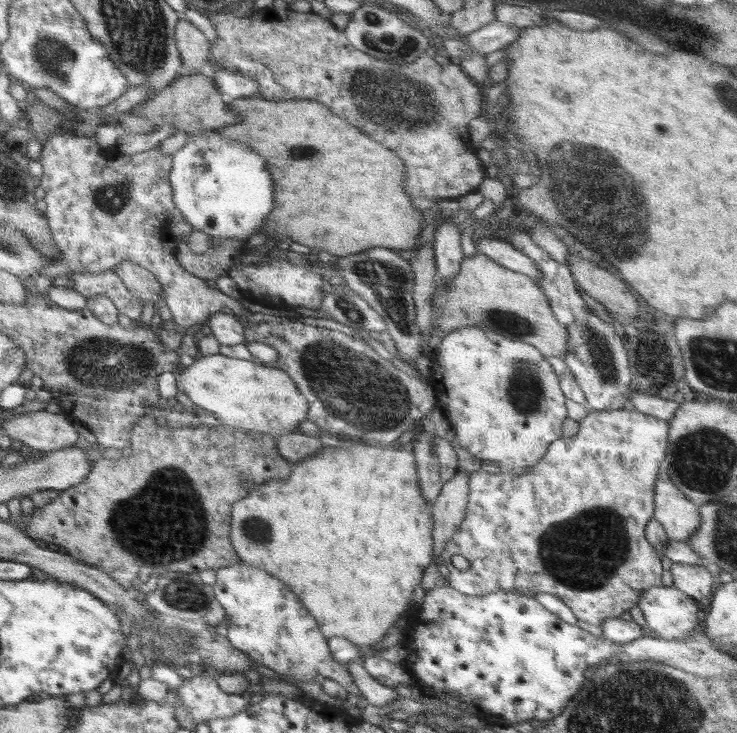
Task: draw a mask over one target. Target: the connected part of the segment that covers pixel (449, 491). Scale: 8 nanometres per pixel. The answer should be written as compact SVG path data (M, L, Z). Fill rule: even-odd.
M462 469L456 472L452 480L445 482L440 494L430 504L432 520L434 520L433 536L433 558L443 564L441 554L448 544L448 540L454 536L456 528L464 520L467 503L468 481L470 474Z

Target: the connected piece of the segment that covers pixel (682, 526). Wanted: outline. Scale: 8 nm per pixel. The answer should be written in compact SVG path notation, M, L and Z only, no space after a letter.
M664 469L658 472L654 486L653 518L662 524L671 540L686 543L700 526L700 506L693 504L676 488Z

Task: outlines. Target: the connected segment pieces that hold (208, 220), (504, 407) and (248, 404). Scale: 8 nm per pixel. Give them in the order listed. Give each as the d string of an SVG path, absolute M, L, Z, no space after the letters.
M207 130L194 135L190 142L184 143L184 146L172 155L172 163L169 183L173 202L193 228L204 231L213 238L238 239L245 243L250 236L260 232L262 224L274 208L274 182L268 164L262 156L246 148L246 145L242 146L242 142L234 142L216 131Z
M482 326L480 327L464 327L457 328L456 330L444 335L442 341L436 346L438 355L436 356L436 366L440 368L440 372L432 372L430 376L430 386L435 393L435 401L438 408L448 416L450 424L456 433L456 440L460 443L462 449L466 449L475 458L481 459L482 462L492 462L497 464L502 471L513 473L516 475L530 472L532 466L538 464L538 461L546 454L552 442L563 438L562 426L564 420L568 418L567 407L565 406L565 395L562 393L559 386L559 379L554 373L553 367L548 363L546 357L536 347L526 344L521 340L505 337L500 333L490 331Z
M220 353L207 356L199 354L191 366L180 367L175 375L178 391L183 391L196 407L213 413L224 425L278 437L299 432L300 422L304 422L308 418L309 403L306 398L298 391L293 379L273 365L262 365L251 360L230 358Z

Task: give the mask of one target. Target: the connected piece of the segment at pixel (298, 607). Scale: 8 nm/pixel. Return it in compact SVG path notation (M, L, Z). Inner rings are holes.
M234 564L234 566L219 568L215 573L216 582L212 585L212 589L214 589L216 600L227 612L224 622L228 632L227 639L232 646L252 657L256 664L267 666L282 675L290 675L304 683L314 680L316 676L324 676L326 679L338 682L349 694L362 698L363 694L352 680L352 675L348 673L343 664L332 658L327 646L327 639L320 634L314 618L306 612L306 608L298 602L298 598L280 580L268 576L260 568L250 568L246 564Z

